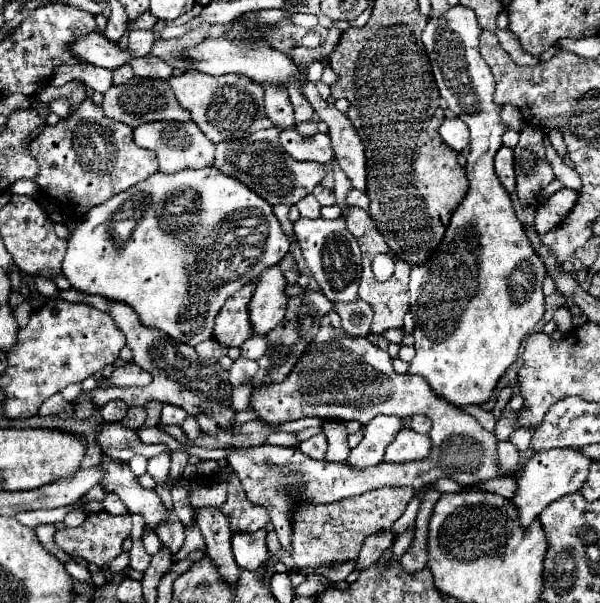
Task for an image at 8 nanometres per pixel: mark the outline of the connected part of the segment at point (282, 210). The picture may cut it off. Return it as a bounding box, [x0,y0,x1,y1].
[273,205,293,239]

